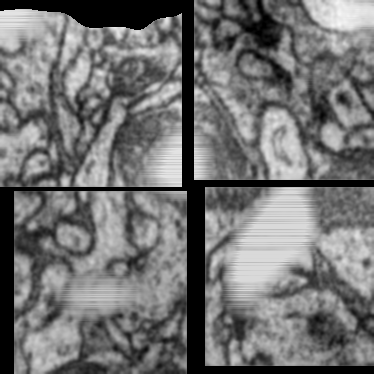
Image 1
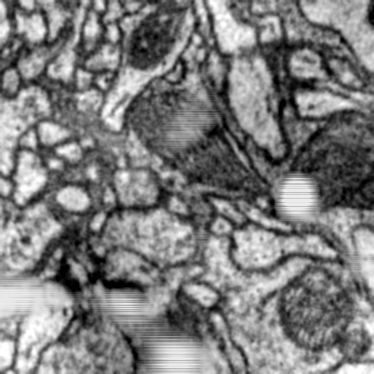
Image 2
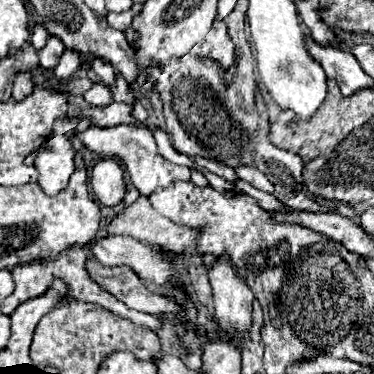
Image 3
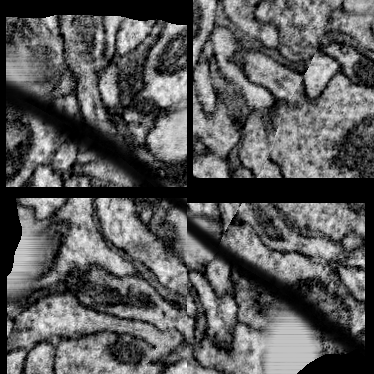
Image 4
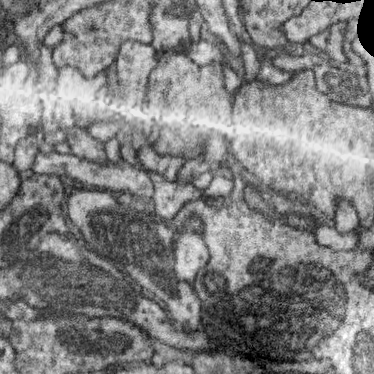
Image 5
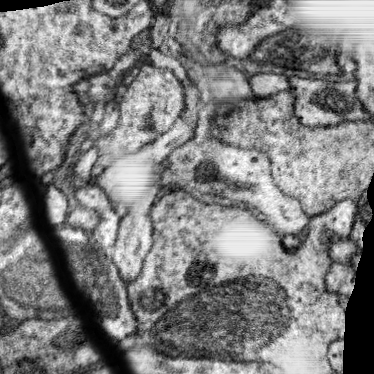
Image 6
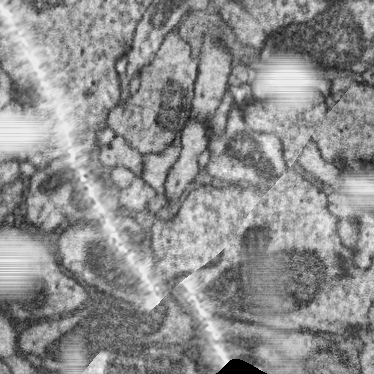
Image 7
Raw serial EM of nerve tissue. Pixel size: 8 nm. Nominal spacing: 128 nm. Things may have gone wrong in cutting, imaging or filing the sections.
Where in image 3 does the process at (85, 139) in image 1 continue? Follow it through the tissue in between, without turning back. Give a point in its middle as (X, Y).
(99, 95)

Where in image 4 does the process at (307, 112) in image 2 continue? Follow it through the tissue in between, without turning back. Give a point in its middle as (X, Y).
(317, 70)

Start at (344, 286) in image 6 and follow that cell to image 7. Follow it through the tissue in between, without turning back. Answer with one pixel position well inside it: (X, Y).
(358, 228)

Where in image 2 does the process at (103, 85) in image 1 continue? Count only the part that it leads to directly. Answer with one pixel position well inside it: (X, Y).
(106, 61)

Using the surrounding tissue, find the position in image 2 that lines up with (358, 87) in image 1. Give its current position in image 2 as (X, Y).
(345, 72)

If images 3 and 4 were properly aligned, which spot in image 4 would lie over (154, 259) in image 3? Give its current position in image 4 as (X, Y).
(170, 280)

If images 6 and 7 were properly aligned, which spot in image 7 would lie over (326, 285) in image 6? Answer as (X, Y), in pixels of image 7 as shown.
(369, 246)

